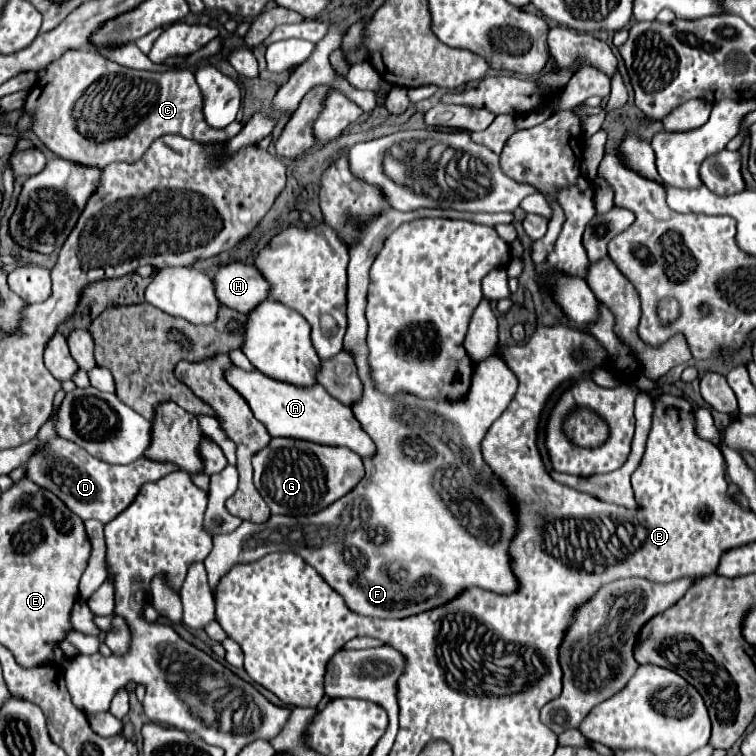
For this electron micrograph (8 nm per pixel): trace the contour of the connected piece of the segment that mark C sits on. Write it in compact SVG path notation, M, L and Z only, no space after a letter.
M83 49L83 51L67 51L63 59L57 59L51 63L51 67L45 69L45 75L33 85L27 105L27 111L35 115L33 133L39 137L39 141L57 157L79 163L83 167L107 167L115 161L135 163L147 147L169 133L195 139L201 143L211 141L229 141L241 131L241 122L234 121L224 129L213 129L205 123L203 117L203 95L195 83L195 77L191 69L179 67L169 71L135 71L125 69L117 63L111 63L109 59L103 59L99 53Z

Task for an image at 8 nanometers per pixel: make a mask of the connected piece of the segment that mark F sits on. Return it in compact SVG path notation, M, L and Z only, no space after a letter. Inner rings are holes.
M417 209L409 213L401 211L383 211L379 213L371 223L367 223L361 229L361 235L355 243L349 245L349 265L347 265L347 335L343 343L343 351L351 353L357 365L357 375L363 383L361 397L351 403L351 411L355 419L361 423L363 431L373 439L375 443L375 455L363 457L365 465L365 477L357 483L353 491L349 491L343 499L337 499L329 507L325 507L319 513L313 513L309 517L291 517L291 515L271 515L261 525L243 521L239 525L239 517L233 517L225 509L227 497L237 489L237 467L227 465L221 473L211 475L209 483L209 503L205 511L205 529L209 535L213 535L213 549L203 563L193 563L189 567L187 579L179 591L183 601L183 623L191 629L203 629L209 621L215 621L215 605L213 605L213 593L221 575L227 573L229 567L237 563L255 561L267 553L275 551L291 551L301 555L309 565L313 565L319 575L345 597L345 603L351 611L367 617L389 617L389 619L401 619L409 615L417 615L419 611L427 611L431 607L443 605L451 601L455 595L459 595L465 587L481 587L493 593L511 593L513 591L513 573L509 569L509 555L507 547L515 535L515 511L509 503L509 491L501 485L501 481L491 473L491 469L483 463L479 445L491 423L507 409L511 403L515 391L517 391L517 379L511 373L511 369L499 359L489 357L477 363L477 369L473 373L473 389L463 401L447 401L447 399L419 399L409 393L397 393L397 395L385 395L375 387L375 381L371 379L371 367L369 367L369 347L367 347L367 319L365 319L365 305L367 305L367 287L369 287L369 269L375 261L375 255L383 247L383 241L389 233L393 233L401 223L413 221L419 217L443 217L445 209ZM445 465L463 465L475 469L477 475L477 497L487 507L489 515L493 517L497 529L495 531L483 531L479 537L471 535L465 527L459 527L459 521L453 517L453 513L447 509L439 493L433 489L431 479L435 469ZM375 533L381 533L385 537L383 543L375 545Z

